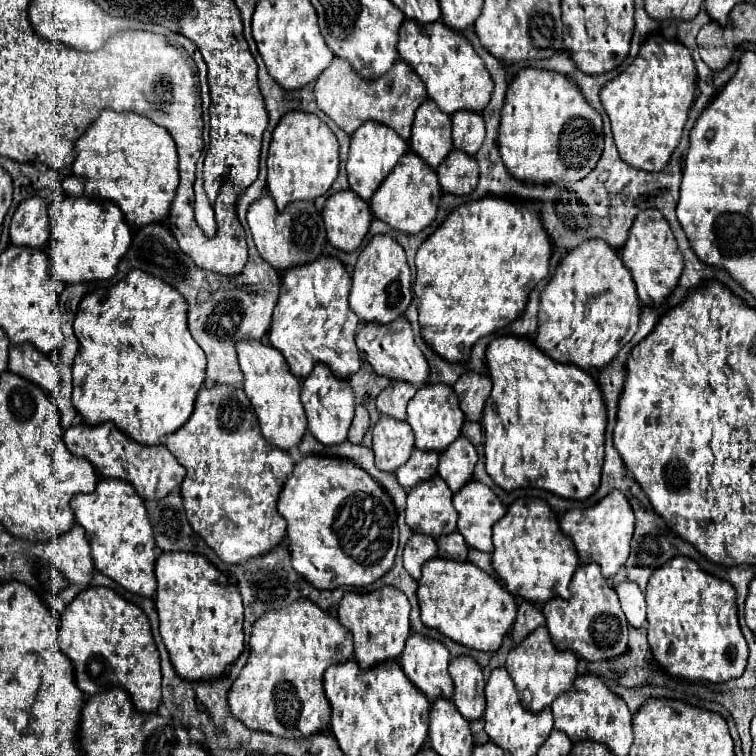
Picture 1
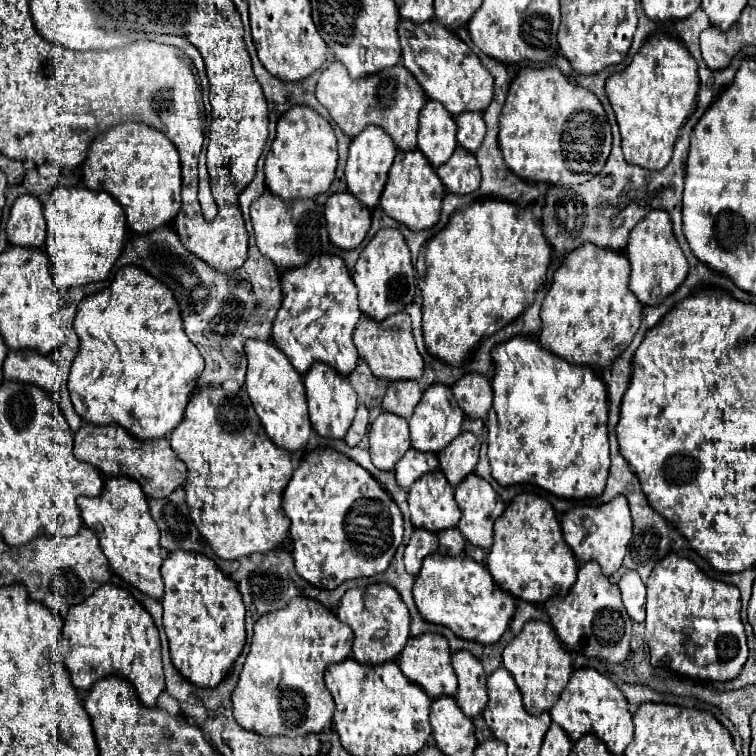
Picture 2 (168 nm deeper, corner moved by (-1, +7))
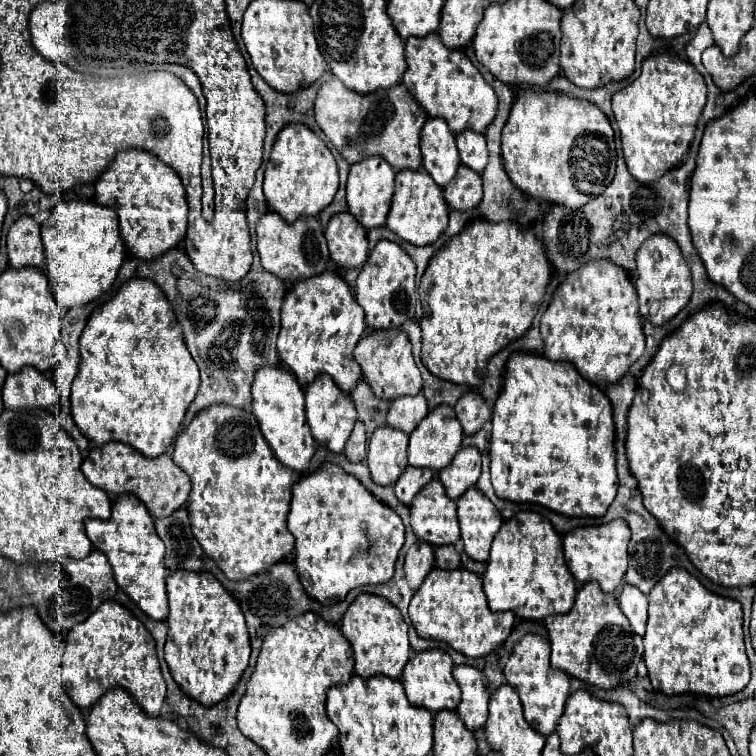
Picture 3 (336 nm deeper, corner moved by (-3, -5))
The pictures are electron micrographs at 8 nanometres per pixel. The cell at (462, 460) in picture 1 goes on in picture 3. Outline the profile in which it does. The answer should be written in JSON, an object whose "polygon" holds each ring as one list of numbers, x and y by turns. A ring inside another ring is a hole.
{"polygon":[[462,448,458,456,440,472,440,480,448,498,458,500,468,488,476,484,480,476,480,452,478,448]]}

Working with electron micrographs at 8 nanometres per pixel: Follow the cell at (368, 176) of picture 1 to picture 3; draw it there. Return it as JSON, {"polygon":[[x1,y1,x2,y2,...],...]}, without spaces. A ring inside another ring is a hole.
{"polygon":[[372,156,372,158,366,158,366,160,350,166,348,184,346,184,346,202,348,202,350,214,366,230,386,224,386,216,388,216,390,200,392,200,392,192,394,192,394,176,396,176,394,168,386,166,386,162,380,156]]}

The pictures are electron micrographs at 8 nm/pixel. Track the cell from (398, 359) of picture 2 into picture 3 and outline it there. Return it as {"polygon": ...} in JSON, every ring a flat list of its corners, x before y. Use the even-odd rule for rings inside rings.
{"polygon":[[400,328,374,330,374,332,366,334,358,342,358,346,354,350,354,358,360,364,364,380,370,384,374,396,378,396,382,400,396,400,400,396,414,396,422,390,422,376,414,364,408,336]]}

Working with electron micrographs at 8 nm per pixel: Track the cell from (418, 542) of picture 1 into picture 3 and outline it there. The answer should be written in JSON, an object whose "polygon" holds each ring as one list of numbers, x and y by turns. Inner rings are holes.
{"polygon":[[418,540,406,554,404,570,406,570,406,580,412,590,416,590,426,574,434,568,434,548,422,540]]}

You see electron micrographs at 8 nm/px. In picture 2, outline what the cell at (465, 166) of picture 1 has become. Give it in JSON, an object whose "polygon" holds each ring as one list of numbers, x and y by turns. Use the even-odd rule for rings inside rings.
{"polygon":[[460,146,446,164,436,168,436,174,446,190,454,194,470,194,480,186,480,168,476,164,476,156]]}

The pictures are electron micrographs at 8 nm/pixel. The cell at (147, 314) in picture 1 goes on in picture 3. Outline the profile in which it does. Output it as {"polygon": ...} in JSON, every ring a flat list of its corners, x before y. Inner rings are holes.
{"polygon":[[132,278,126,284,122,284,122,288,118,290,118,294,110,302,106,302,102,308,98,308,96,312,92,312,92,316,90,316,90,320,88,320,82,336,80,336,80,368,78,368,78,374,76,374,74,384,71,386,70,414,74,418,74,422,76,422,76,426,80,428,80,432,84,436,88,436,96,446,104,446,106,442,122,442,122,444,130,444,132,448,136,448,138,452,142,452,142,456,156,458,176,438,176,434,180,430,180,422,182,422,182,418,184,418,190,402,194,400,194,396,198,392,200,372,198,372,198,366,192,360,192,356,190,356,190,352,188,352,188,348,184,344,182,328,174,320,176,318,174,318,172,306,166,300,166,296,162,294,162,290,152,280,142,280,142,278]]}

